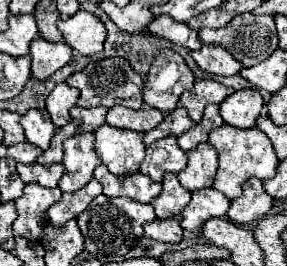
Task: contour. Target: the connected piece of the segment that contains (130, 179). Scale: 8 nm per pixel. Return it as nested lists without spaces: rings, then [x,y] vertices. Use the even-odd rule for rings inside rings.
[[[100,164],[94,172],[94,178],[102,184],[104,194],[106,196],[126,196],[138,202],[148,204],[152,198],[156,198],[162,190],[160,182],[150,180],[150,176],[136,172],[136,174],[128,174],[128,176],[114,176],[112,172],[108,172],[108,168],[104,164]]]

